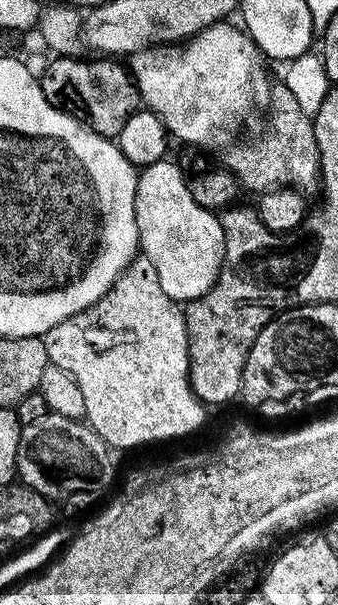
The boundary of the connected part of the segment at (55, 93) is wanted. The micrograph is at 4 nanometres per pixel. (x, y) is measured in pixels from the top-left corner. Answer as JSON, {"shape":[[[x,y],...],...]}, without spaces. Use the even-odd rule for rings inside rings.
{"shape":[[[54,56],[53,62],[39,73],[41,90],[47,95],[47,103],[75,120],[82,121],[91,131],[115,139],[127,119],[142,108],[141,92],[133,81],[132,72],[117,59],[93,59],[84,61],[84,56]]]}

